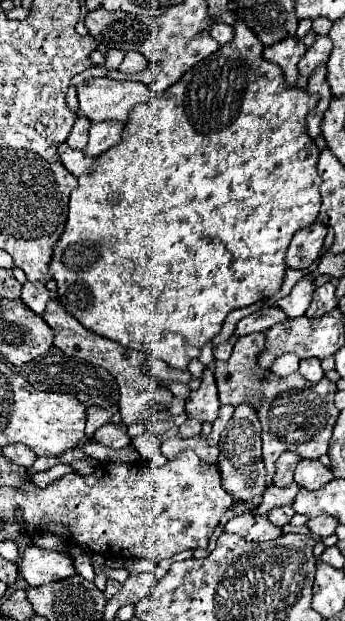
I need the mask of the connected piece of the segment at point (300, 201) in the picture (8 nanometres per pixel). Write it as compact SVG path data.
M242 21L234 25L234 31L236 39L230 45L222 45L214 55L194 65L184 77L180 77L178 83L174 83L162 95L156 95L148 103L136 105L132 109L130 119L122 131L122 141L100 153L94 159L90 171L78 179L78 187L70 195L66 231L58 241L50 263L50 273L58 285L58 301L86 329L124 347L160 357L174 369L186 369L188 363L200 355L200 349L220 333L222 323L230 311L258 303L264 297L272 297L282 287L286 271L286 249L296 231L316 223L322 205L322 181L316 171L320 149L306 131L306 115L318 103L318 95L310 95L308 91L298 87L288 87L282 69L262 59L264 45L246 25L242 25Z

